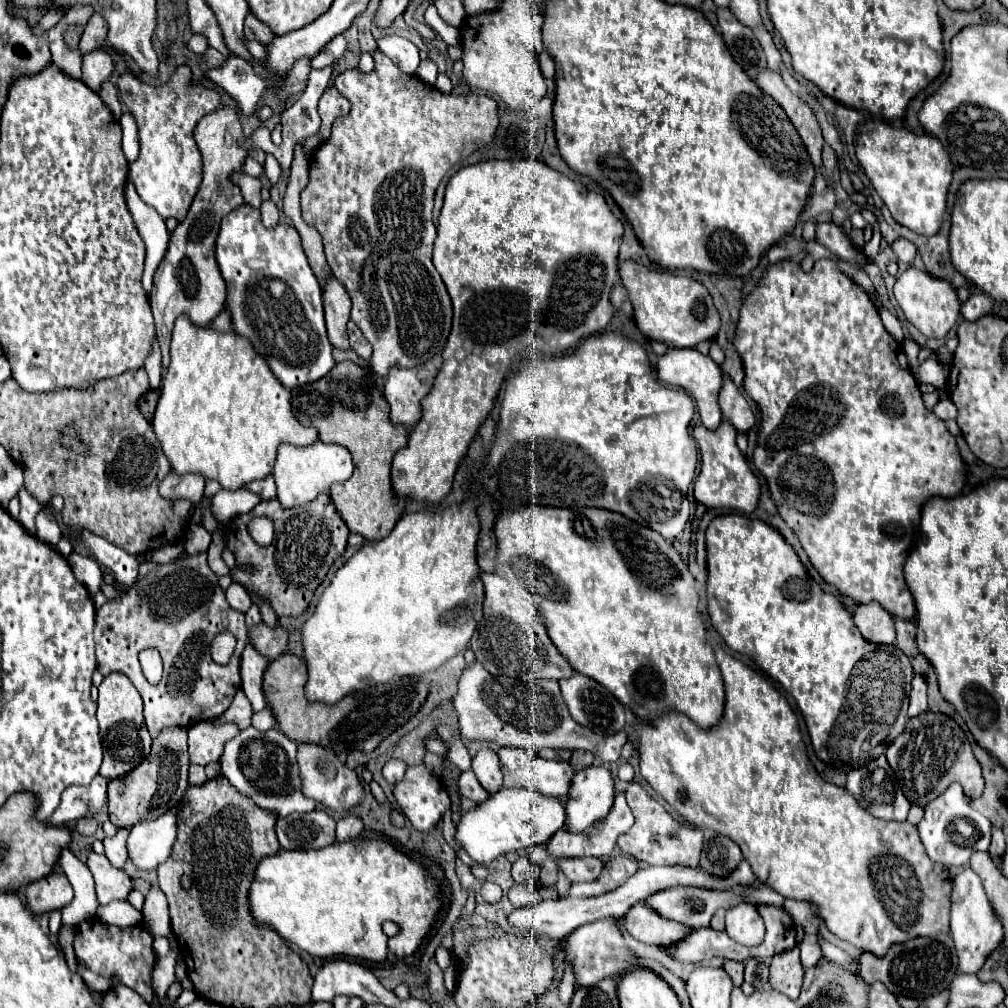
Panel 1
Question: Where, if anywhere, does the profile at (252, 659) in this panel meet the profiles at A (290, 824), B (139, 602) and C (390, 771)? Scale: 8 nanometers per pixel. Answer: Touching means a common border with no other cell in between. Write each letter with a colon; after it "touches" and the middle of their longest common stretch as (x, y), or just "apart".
A: apart
B: touches (240, 663)
C: apart

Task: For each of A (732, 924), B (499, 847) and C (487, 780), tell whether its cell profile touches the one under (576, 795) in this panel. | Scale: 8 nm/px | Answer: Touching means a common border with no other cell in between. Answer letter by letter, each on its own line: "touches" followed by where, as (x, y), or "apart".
A: apart
B: touches (565, 812)
C: apart

